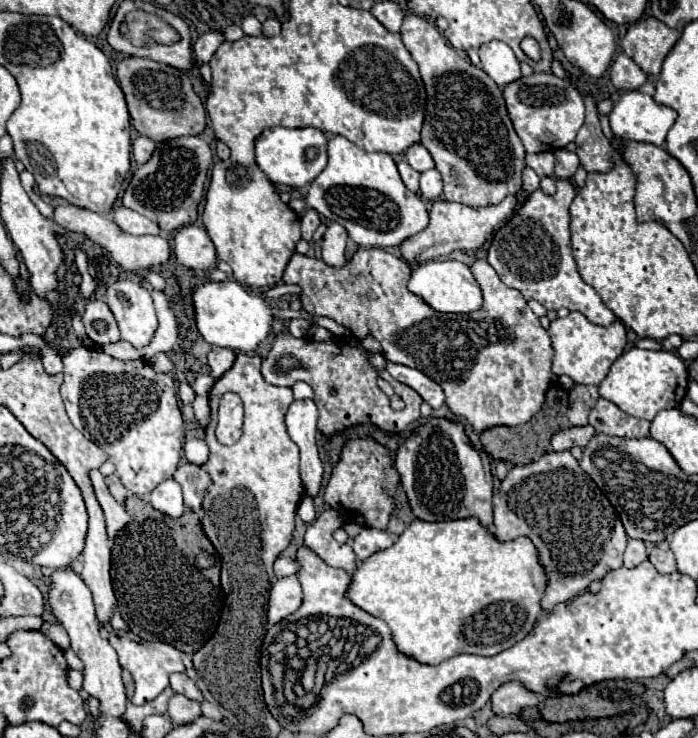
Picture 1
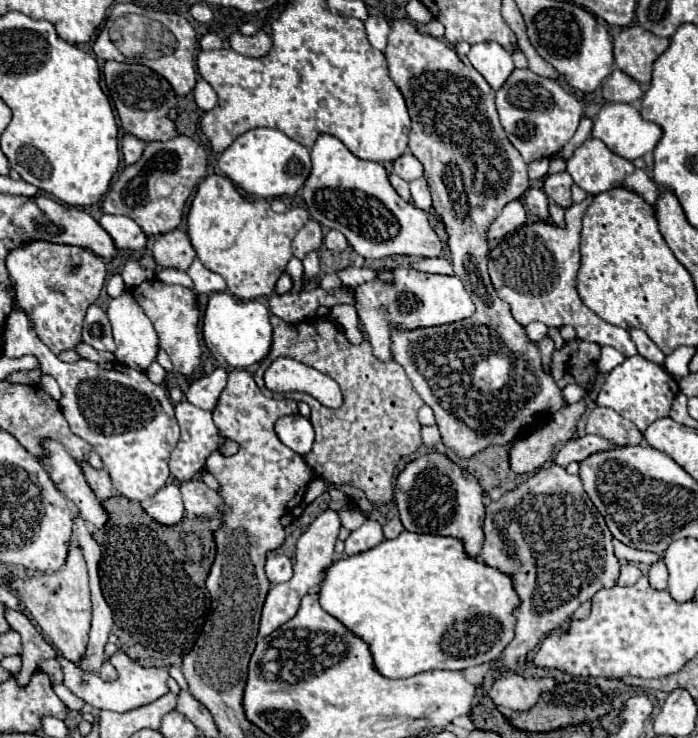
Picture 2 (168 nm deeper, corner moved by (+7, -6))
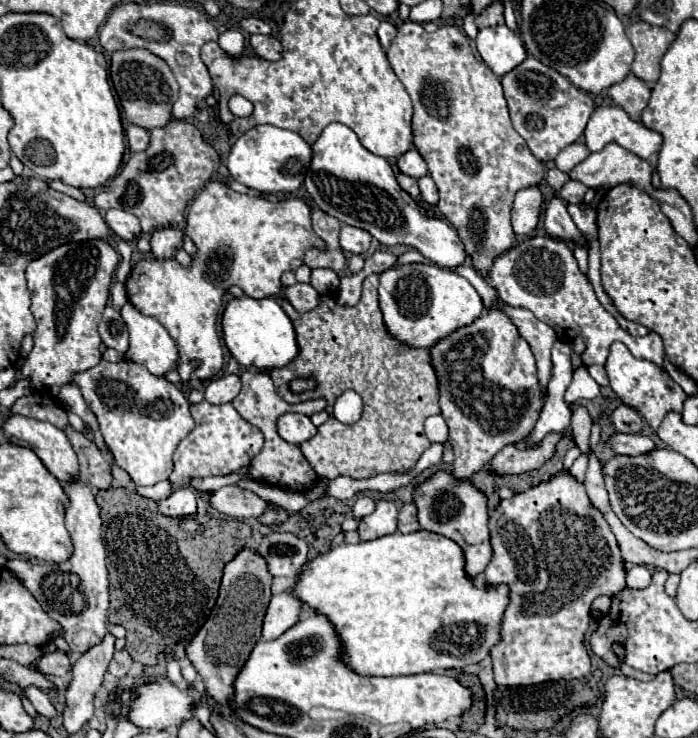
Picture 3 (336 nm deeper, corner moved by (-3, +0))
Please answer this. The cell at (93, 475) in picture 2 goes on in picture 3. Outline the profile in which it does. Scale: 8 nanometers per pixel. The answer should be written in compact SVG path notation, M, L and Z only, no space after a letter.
M66 427L66 435L78 455L80 475L96 489L110 489L112 487L112 463L106 459L100 449L88 441L80 431Z

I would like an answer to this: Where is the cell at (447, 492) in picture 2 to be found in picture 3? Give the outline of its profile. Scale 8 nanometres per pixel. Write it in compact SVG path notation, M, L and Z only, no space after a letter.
M438 469L424 483L420 483L412 495L418 509L420 527L456 541L466 557L466 573L470 577L480 575L492 559L488 531L488 499L484 499L484 493L476 491L470 479L456 479L446 469Z

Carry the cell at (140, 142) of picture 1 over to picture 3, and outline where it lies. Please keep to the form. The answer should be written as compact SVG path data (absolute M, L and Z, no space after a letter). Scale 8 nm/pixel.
M130 125L126 129L126 137L128 137L128 147L130 151L138 153L138 151L144 151L150 143L150 133L138 125Z

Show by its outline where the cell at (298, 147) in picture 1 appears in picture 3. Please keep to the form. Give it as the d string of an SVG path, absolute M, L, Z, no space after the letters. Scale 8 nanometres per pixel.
M256 125L246 131L230 149L228 171L246 187L262 193L294 193L310 169L312 147L294 131L276 125Z

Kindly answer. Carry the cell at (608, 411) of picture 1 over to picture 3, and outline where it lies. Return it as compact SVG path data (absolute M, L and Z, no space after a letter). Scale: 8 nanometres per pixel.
M618 405L612 411L610 419L612 419L616 431L620 431L620 433L640 433L644 427L644 419L632 407L626 407L626 405Z

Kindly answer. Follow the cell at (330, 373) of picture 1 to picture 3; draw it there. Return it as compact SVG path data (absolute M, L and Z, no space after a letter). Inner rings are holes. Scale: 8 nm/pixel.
M378 275L366 277L360 303L354 307L338 307L334 301L336 295L322 295L322 303L316 309L308 313L298 313L286 299L282 301L284 311L288 311L288 317L292 319L292 323L296 323L296 341L300 343L300 355L296 355L296 359L288 363L288 367L272 369L270 377L276 385L278 395L288 403L318 397L324 397L328 401L326 411L330 419L318 427L318 435L300 445L304 457L314 467L318 477L334 479L338 475L348 475L352 479L366 479L380 473L406 473L418 463L420 455L430 447L430 441L424 433L424 421L426 417L440 413L440 407L438 407L438 383L430 367L428 349L402 347L388 335L382 321L382 311L378 307L376 287L378 287ZM294 379L312 379L316 385L314 389L308 389L304 393L294 393L290 389L290 381ZM348 389L354 389L364 401L362 417L354 425L344 425L332 417L332 405L336 397L340 397Z

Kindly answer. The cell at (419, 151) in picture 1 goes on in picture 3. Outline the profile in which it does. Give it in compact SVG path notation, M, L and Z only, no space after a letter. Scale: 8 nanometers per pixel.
M410 149L410 151L406 151L404 155L398 157L398 169L400 169L402 173L414 177L414 179L424 177L424 175L428 173L426 163L424 163L422 155L420 155L416 149Z

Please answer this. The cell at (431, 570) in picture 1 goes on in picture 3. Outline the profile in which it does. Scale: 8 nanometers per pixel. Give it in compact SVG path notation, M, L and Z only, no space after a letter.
M420 529L420 531L414 531L414 533L408 533L408 535L404 535L404 533L400 533L400 531L396 531L396 533L392 533L392 535L384 535L384 537L378 537L378 539L374 539L374 541L360 541L360 543L356 543L356 545L342 543L342 545L338 545L338 547L330 549L328 553L318 555L316 559L308 561L308 563L302 567L302 579L300 579L300 583L296 585L294 593L300 597L300 601L308 603L314 611L318 611L318 613L326 615L326 617L334 623L334 627L336 627L336 631L338 631L338 635L340 635L340 639L342 639L342 643L344 643L344 661L346 661L346 665L348 665L348 667L352 667L358 675L416 675L416 673L428 673L428 671L438 671L438 669L452 669L452 667L462 669L462 667L466 667L466 665L478 663L478 661L482 661L482 659L484 659L484 655L490 655L490 651L492 651L492 647L494 647L496 643L500 643L500 623L502 623L502 619L504 619L504 611L506 611L506 607L508 607L508 603L510 603L510 599L508 599L508 585L498 583L498 585L480 585L480 587L478 587L478 585L474 583L474 577L470 577L470 575L466 573L466 559L464 559L464 551L460 549L460 545L458 545L456 541L452 541L452 539L444 537L444 535L438 535L438 533L422 531L422 529Z

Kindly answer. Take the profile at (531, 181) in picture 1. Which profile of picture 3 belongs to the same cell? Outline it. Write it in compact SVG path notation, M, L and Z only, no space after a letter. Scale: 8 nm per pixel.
M552 197L546 201L546 209L544 209L544 229L550 237L556 239L564 239L564 241L582 241L586 243L584 235L578 231L578 227L574 225L566 203L558 197Z

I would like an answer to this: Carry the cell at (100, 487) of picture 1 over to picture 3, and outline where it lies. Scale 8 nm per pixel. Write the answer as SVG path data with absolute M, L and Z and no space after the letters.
M12 415L4 423L4 435L6 435L6 439L10 443L16 443L16 445L32 449L42 459L42 463L46 465L46 469L62 485L68 483L68 479L72 479L72 475L76 475L76 479L80 479L80 465L78 465L76 451L72 451L72 443L68 443L68 437L64 435L64 431L58 429L58 427L54 427L52 423L44 423L44 421L36 421L36 419Z

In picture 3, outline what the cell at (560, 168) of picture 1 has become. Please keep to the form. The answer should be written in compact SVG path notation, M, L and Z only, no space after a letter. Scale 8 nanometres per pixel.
M572 179L568 183L564 183L564 187L558 191L558 195L566 203L574 203L574 205L580 205L582 203L584 193L586 193L586 185L582 185L580 181L572 181Z

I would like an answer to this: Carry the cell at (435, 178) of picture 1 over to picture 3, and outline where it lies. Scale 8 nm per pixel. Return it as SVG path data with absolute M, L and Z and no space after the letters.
M430 175L420 177L420 179L418 179L418 185L420 185L422 199L424 199L428 205L436 205L436 203L438 203L438 187L436 187L436 183L432 181L432 177L430 177Z

